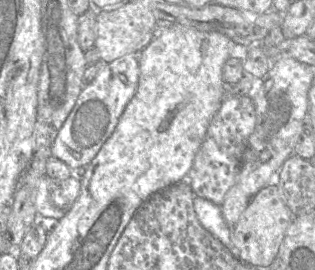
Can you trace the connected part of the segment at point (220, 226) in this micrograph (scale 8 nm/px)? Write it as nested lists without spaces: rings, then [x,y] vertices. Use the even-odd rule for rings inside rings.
[[[196,195],[193,204],[200,224],[223,245],[231,249],[232,228],[224,220],[220,206]]]

